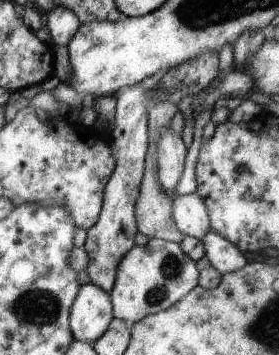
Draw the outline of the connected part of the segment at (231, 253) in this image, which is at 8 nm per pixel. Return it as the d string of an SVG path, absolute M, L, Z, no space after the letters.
M211 229L201 238L204 256L220 273L229 273L241 269L247 262L247 257L236 245L224 237L213 233Z

